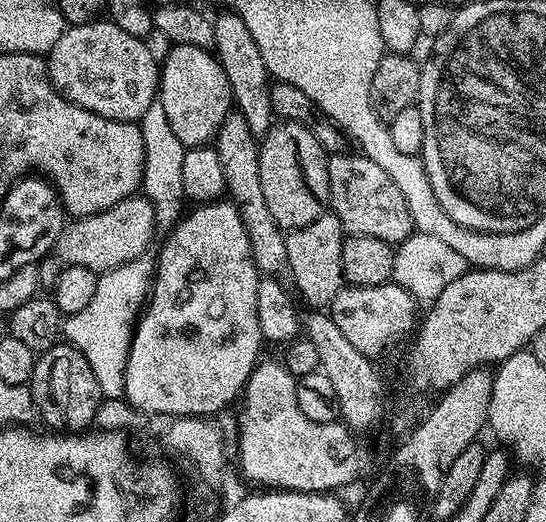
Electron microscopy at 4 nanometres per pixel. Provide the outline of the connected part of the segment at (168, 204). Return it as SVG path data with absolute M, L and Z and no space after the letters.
M155 102L146 110L146 116L139 120L139 128L144 137L144 181L142 192L152 201L152 216L157 227L164 232L171 231L180 221L186 210L184 189L182 188L182 160L185 146L178 136L174 136L174 128L170 128L170 120L166 116L166 108Z

